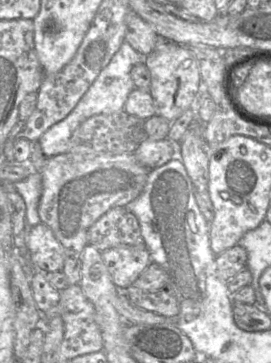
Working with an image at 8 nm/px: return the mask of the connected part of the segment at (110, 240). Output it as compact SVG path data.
M114 207L87 231L87 245L103 252L116 247L147 249L137 217L125 207Z

